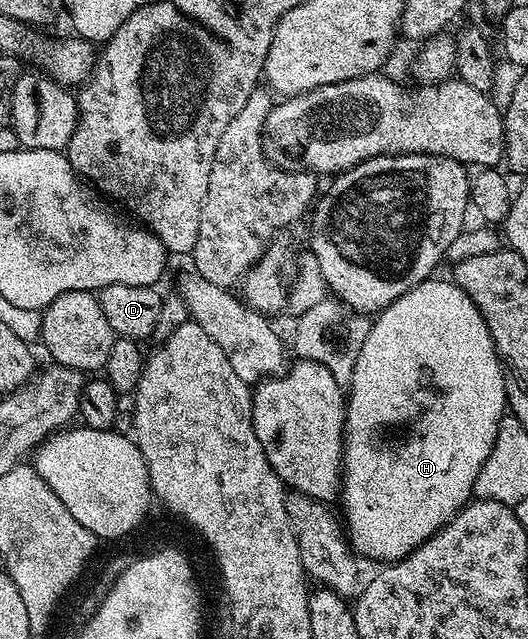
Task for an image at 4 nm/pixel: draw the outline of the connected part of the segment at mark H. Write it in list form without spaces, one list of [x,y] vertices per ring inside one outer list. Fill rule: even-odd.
[[[427,279],[416,286],[415,289],[409,289],[406,294],[400,299],[396,299],[389,305],[388,308],[383,309],[381,313],[373,318],[367,338],[364,339],[363,346],[359,349],[359,353],[355,359],[355,369],[352,371],[351,379],[348,384],[348,392],[346,393],[346,431],[344,434],[344,448],[342,451],[342,488],[340,490],[340,502],[342,501],[342,513],[344,518],[344,532],[350,542],[350,548],[354,550],[359,558],[371,557],[377,563],[393,563],[403,557],[410,556],[414,550],[420,548],[431,535],[437,533],[439,529],[446,526],[446,524],[455,517],[460,510],[471,500],[472,494],[475,492],[475,485],[477,483],[477,476],[485,465],[493,445],[496,443],[498,425],[501,423],[504,414],[508,409],[508,377],[504,372],[504,366],[498,356],[496,347],[492,343],[492,335],[488,331],[488,323],[484,323],[484,319],[480,315],[480,311],[476,307],[476,303],[472,303],[472,299],[468,299],[468,295],[464,295],[464,291],[460,291],[460,287],[455,285],[453,280],[446,279],[446,281],[434,281],[435,279]]]

